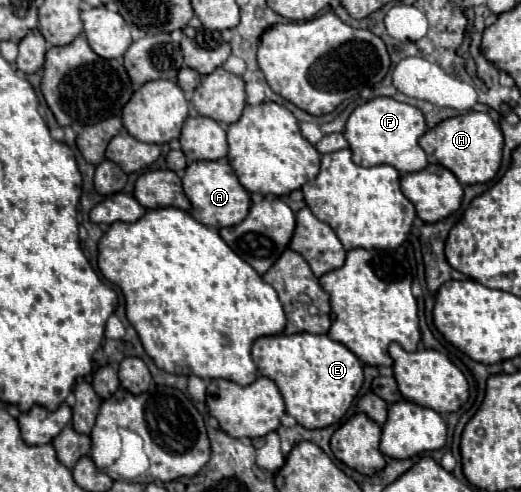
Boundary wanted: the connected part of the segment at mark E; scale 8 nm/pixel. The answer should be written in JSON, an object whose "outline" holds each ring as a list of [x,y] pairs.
{"outline":[[[276,334],[262,336],[252,346],[252,360],[262,376],[274,380],[286,402],[286,412],[304,428],[326,428],[344,418],[362,388],[360,360],[328,334]]]}

